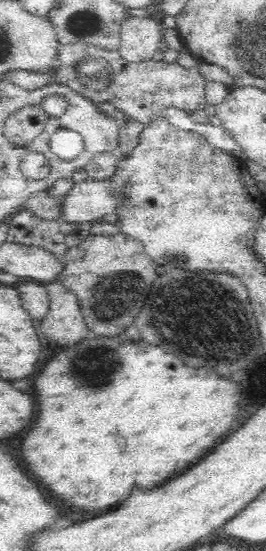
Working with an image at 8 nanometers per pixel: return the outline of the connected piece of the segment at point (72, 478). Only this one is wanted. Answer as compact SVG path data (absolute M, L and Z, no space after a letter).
M88 336L76 341L76 347L74 349L63 347L61 353L57 353L41 369L41 373L33 381L33 391L35 391L35 407L37 407L37 413L35 413L33 425L29 427L27 435L19 443L19 457L23 459L23 465L25 465L27 473L31 475L31 479L37 481L37 485L51 499L61 501L61 503L65 503L69 507L79 509L79 513L91 513L91 515L99 515L99 511L107 511L107 509L113 509L113 507L121 505L131 495L133 489L149 491L149 489L155 489L155 487L165 485L167 479L177 477L179 471L181 473L187 471L193 465L193 461L197 461L199 457L205 457L207 455L207 449L215 445L215 441L219 439L219 435L223 435L231 427L231 421L237 415L237 401L239 401L239 395L235 391L235 385L229 383L229 381L225 381L225 379L221 379L213 371L187 369L173 355L165 353L161 347L146 345L142 339L134 342L125 336L114 338Z

